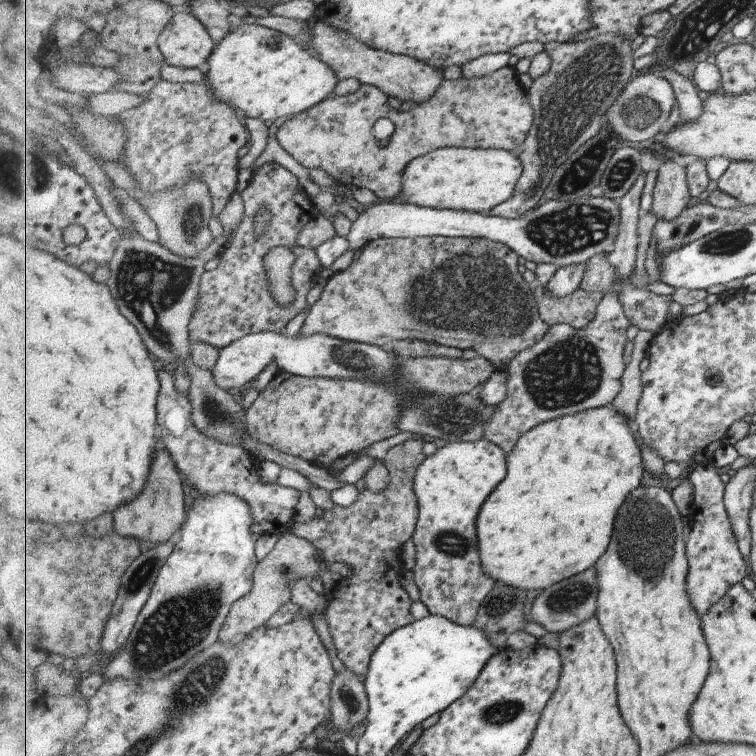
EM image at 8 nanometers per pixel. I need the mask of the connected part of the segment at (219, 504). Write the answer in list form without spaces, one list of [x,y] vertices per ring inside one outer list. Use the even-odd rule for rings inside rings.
[[[237,494],[199,495],[194,503],[179,530],[179,535],[175,538],[175,550],[160,570],[149,600],[142,608],[129,640],[111,658],[103,672],[105,682],[123,678],[135,680],[137,684],[145,684],[147,680],[161,680],[167,674],[183,668],[189,660],[209,650],[211,644],[217,644],[219,632],[223,624],[226,624],[231,608],[245,598],[255,586],[257,537],[253,532],[255,518],[251,506]]]

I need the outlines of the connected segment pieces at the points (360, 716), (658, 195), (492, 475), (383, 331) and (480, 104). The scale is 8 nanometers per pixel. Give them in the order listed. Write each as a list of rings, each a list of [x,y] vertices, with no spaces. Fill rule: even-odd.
[[[345,667],[331,684],[332,728],[347,733],[366,723],[369,699],[364,680]]]
[[[676,159],[665,160],[658,169],[653,208],[651,212],[658,220],[675,220],[689,208],[690,184],[687,184],[687,169]]]
[[[481,439],[469,442],[448,443],[435,454],[427,456],[415,474],[415,496],[419,505],[419,520],[413,542],[416,547],[414,574],[423,604],[431,615],[444,616],[463,626],[476,625],[483,600],[493,592],[496,580],[487,576],[481,566],[479,542],[477,542],[477,516],[508,473],[507,454],[494,442]]]
[[[443,235],[423,236],[417,238],[383,238],[377,239],[367,243],[367,246],[362,248],[362,253],[356,262],[353,262],[344,271],[334,273],[328,280],[320,294],[320,298],[315,304],[311,306],[308,314],[305,316],[303,326],[301,327],[301,334],[325,334],[325,336],[332,336],[333,338],[340,338],[346,341],[355,341],[358,343],[367,343],[371,345],[383,346],[387,342],[395,342],[396,340],[403,340],[404,338],[411,338],[415,340],[425,340],[431,343],[439,343],[443,346],[455,347],[461,349],[473,349],[487,360],[490,360],[497,370],[507,368],[508,363],[511,362],[523,350],[539,344],[551,325],[547,324],[542,319],[538,307],[538,297],[533,291],[535,285],[525,282],[523,274],[519,272],[519,256],[515,249],[505,246],[486,238],[473,237],[447,237]]]
[[[501,67],[499,70],[469,79],[444,80],[433,98],[411,110],[401,112],[390,96],[377,86],[360,85],[358,91],[346,96],[331,96],[312,109],[302,111],[296,117],[285,121],[276,132],[278,144],[299,164],[307,169],[319,168],[330,174],[337,184],[357,186],[371,190],[380,200],[398,200],[403,194],[403,172],[411,160],[425,156],[445,147],[498,148],[521,153],[531,126],[535,120],[535,110],[529,102],[527,90],[521,88],[514,67]],[[379,118],[388,118],[394,123],[395,133],[387,146],[375,140],[373,126]]]

